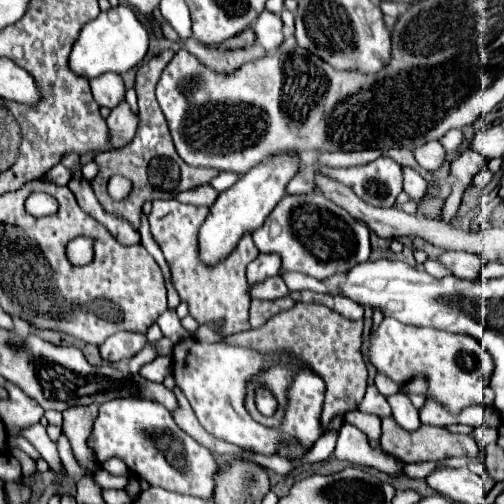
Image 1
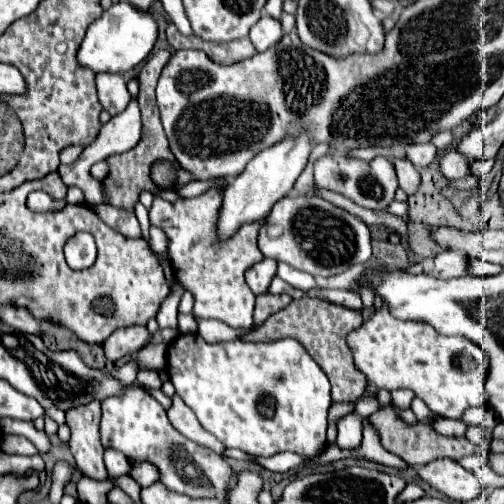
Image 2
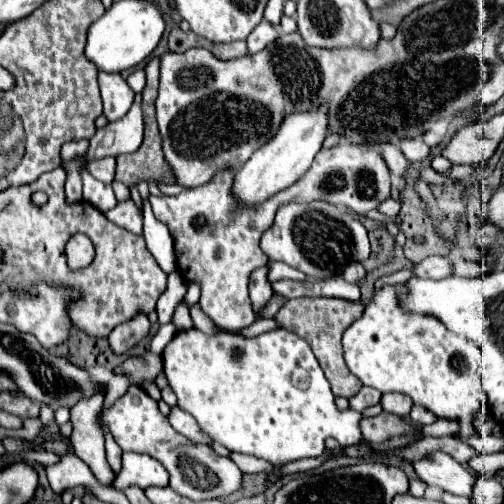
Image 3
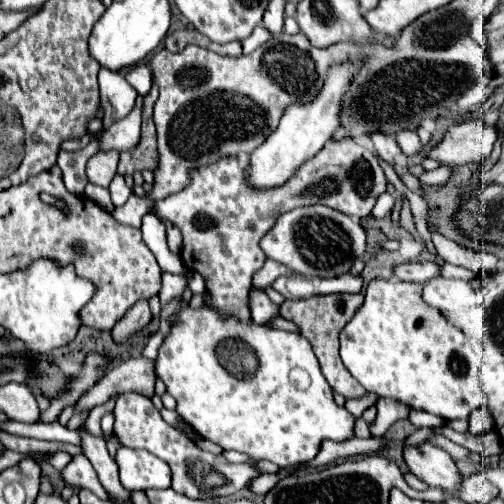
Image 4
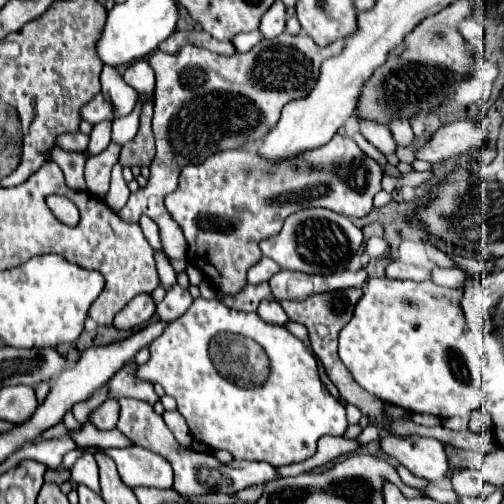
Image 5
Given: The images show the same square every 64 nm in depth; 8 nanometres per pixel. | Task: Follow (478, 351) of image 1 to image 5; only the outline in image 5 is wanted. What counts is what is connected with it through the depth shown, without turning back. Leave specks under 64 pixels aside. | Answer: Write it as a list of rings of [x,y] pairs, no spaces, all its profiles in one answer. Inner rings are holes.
[[[370,278],[362,290],[364,294],[356,304],[352,320],[340,330],[340,358],[360,386],[388,404],[396,404],[408,412],[434,414],[442,420],[454,416],[468,420],[472,410],[482,408],[486,396],[468,368],[476,348],[454,290],[442,288],[432,280],[412,282],[392,278]]]

